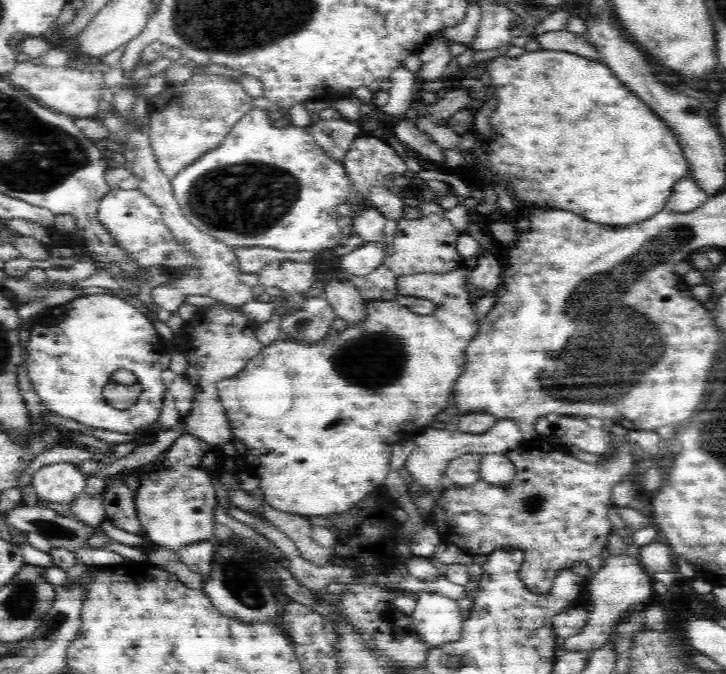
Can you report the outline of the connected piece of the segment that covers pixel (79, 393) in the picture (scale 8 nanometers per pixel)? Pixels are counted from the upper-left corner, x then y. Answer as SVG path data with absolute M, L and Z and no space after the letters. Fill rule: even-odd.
M112 293L84 295L66 304L51 307L44 315L46 320L34 322L24 334L23 354L28 378L46 410L76 420L84 426L102 428L110 432L135 433L146 427L156 427L168 386L162 381L163 370L158 361L164 353L165 341L153 321ZM122 369L134 373L138 384L142 385L138 402L127 410L112 408L103 395L103 388L109 383L110 375Z

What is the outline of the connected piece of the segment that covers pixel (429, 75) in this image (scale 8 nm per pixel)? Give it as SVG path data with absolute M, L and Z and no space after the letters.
M431 38L425 44L418 56L421 60L420 70L416 73L416 80L420 84L436 82L443 72L447 71L447 64L451 61L452 56L448 50L448 45L452 42L446 42L444 38Z

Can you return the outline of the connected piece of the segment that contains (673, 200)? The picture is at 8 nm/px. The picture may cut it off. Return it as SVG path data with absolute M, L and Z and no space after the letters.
M691 176L680 179L673 189L665 207L668 211L689 212L698 209L709 200L709 195Z

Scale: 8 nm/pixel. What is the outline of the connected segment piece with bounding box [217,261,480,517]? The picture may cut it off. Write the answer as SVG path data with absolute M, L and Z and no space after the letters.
M468 262L458 265L458 268L448 273L416 273L402 274L396 280L396 290L401 295L412 295L426 298L436 304L437 309L429 315L416 314L410 309L398 304L391 299L370 299L365 304L365 317L355 323L347 323L345 331L338 335L324 336L324 340L318 340L316 344L311 341L296 339L296 342L278 340L272 346L260 348L256 356L248 360L236 376L228 377L226 380L217 382L217 389L225 414L230 423L233 441L238 440L246 446L244 454L245 461L249 467L247 472L259 479L258 492L263 495L264 500L272 507L282 512L294 513L304 516L321 516L330 512L338 512L340 509L348 509L360 501L362 497L368 496L373 488L384 486L384 480L390 474L390 455L393 443L412 438L414 430L421 430L428 426L434 418L443 412L451 402L451 388L456 379L464 372L467 363L467 348L479 331L480 323L476 318L476 307L471 303L466 282L471 280L472 270Z

